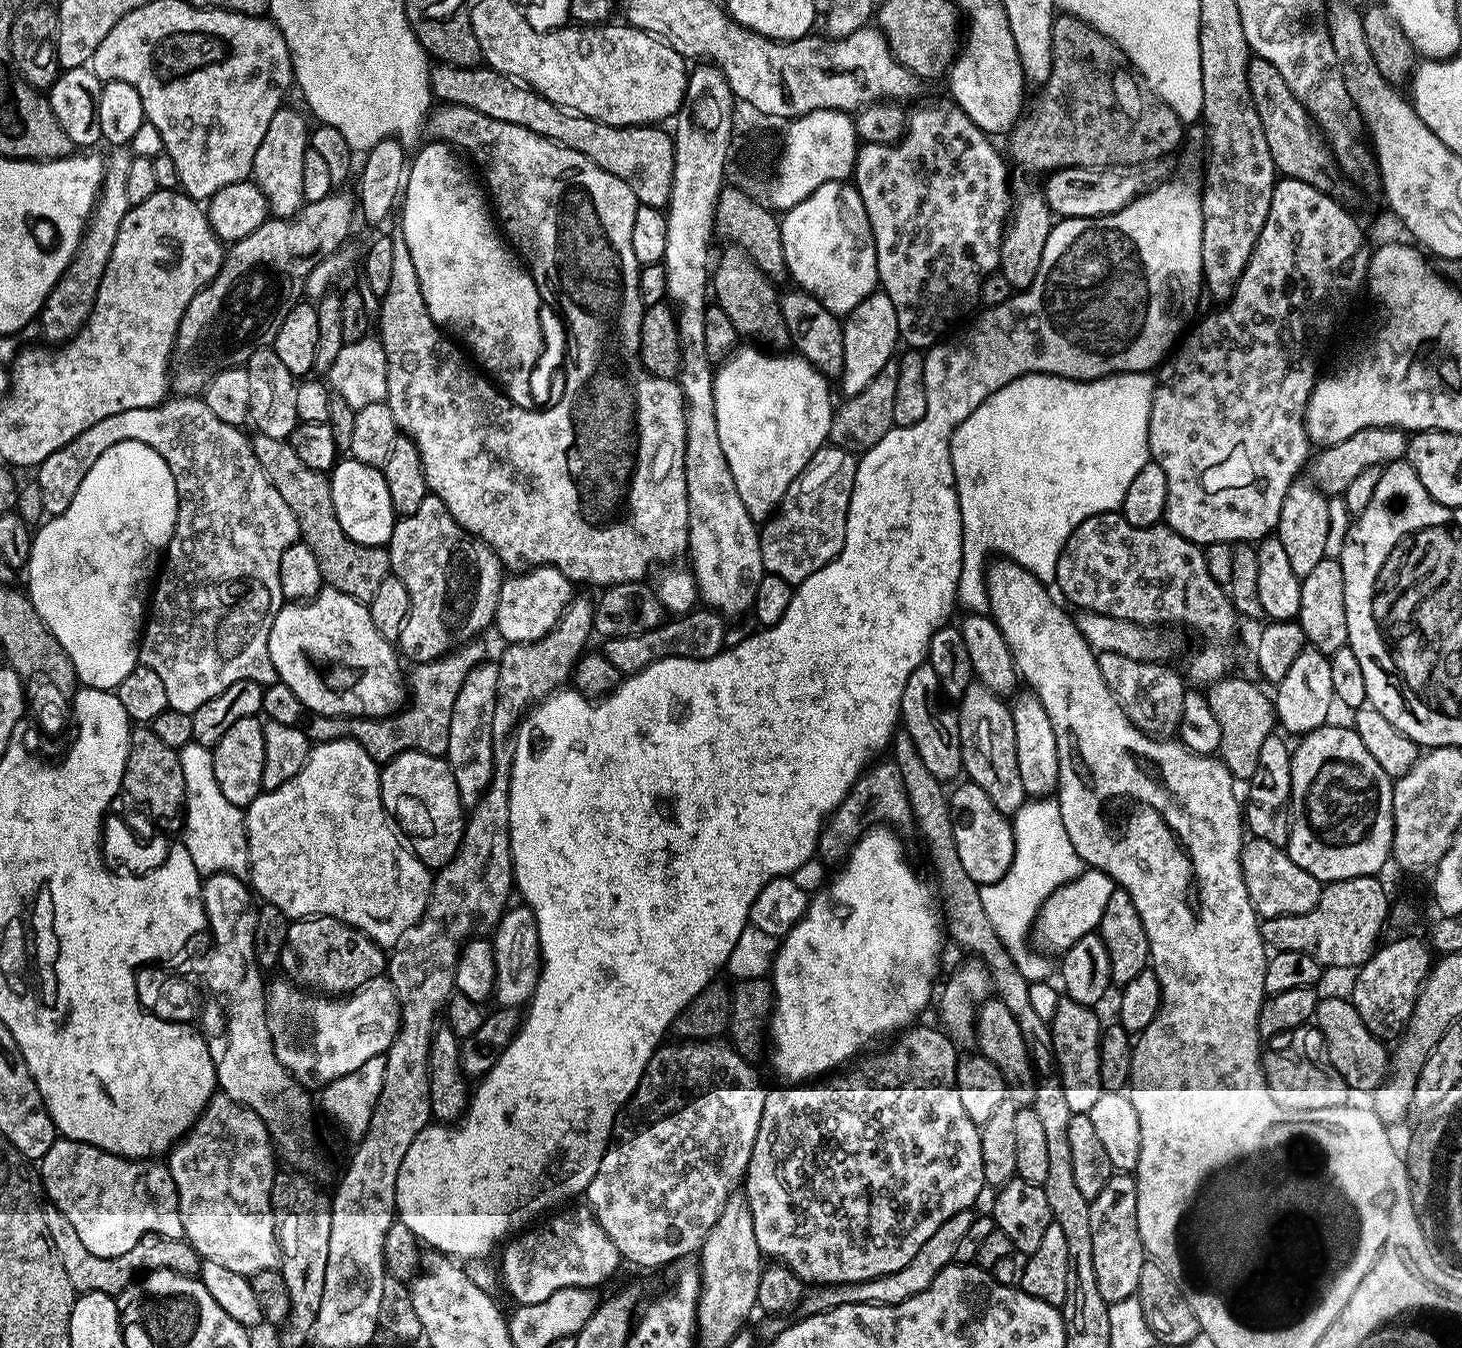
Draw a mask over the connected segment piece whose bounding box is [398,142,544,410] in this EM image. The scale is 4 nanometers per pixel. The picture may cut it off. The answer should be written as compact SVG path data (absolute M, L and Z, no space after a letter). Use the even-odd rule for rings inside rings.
M426 144L411 157L406 183L402 189L402 211L399 213L401 216L398 224L399 231L406 238L410 258L414 258L414 274L418 274L418 286L422 290L426 310L441 329L447 330L453 337L460 336L459 343L467 349L471 359L513 402L529 410L535 409L533 400L530 399L530 374L534 372L540 352L544 349L539 322L541 289L531 271L522 263L521 257L502 235L494 219L489 197L477 173L466 163L465 157L450 144Z

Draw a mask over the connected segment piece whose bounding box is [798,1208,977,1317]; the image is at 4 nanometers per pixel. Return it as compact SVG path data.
M967 1208L946 1218L946 1222L942 1222L942 1226L938 1226L938 1230L934 1230L934 1234L930 1234L930 1238L926 1238L922 1250L918 1250L918 1254L914 1254L914 1258L910 1258L910 1262L906 1262L906 1266L902 1266L902 1270L894 1270L894 1274L886 1274L857 1284L829 1284L805 1291L803 1299L800 1301L799 1315L805 1317L819 1312L829 1312L830 1309L843 1304L894 1306L898 1302L906 1302L906 1298L914 1298L914 1294L922 1294L926 1290L926 1286L930 1286L930 1282L934 1282L934 1278L938 1278L940 1271L947 1264L953 1263L954 1250L958 1250L958 1241L966 1235L970 1222L974 1222L976 1217L977 1213L972 1208Z

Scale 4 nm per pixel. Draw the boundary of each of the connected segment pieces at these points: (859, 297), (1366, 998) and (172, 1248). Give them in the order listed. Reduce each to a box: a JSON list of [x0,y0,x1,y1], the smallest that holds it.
[[780,180,878,317],[1350,934,1434,1038],[44,1202,202,1294]]

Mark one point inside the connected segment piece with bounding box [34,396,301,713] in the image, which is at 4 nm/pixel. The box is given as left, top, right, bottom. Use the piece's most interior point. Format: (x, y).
(231, 523)

